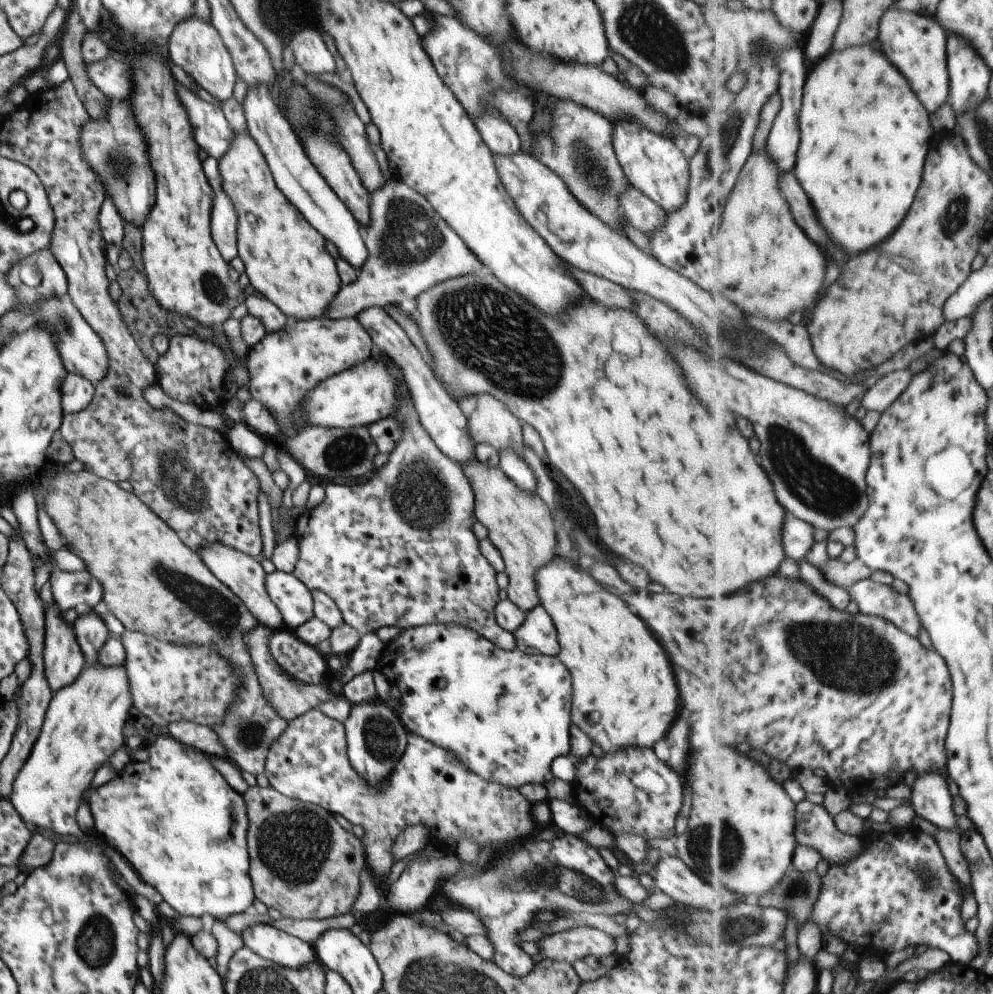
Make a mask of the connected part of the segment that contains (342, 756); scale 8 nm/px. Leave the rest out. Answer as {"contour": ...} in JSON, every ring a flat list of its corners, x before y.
{"contour":[[318,708,288,721,288,728,268,750,264,774,269,786,280,794,321,806,333,815,344,816,352,825,362,826,365,866,379,884,388,880,395,863,392,844,409,826,430,828,428,839,436,840,438,847,448,840,454,841,457,847,466,834,474,839,480,853,488,846,496,856,508,844,518,844,540,829,532,818,533,806,519,789,484,780,468,770,454,754,410,730,407,730,407,747,390,778,382,786,370,786,356,774,348,760,344,726,324,716]]}

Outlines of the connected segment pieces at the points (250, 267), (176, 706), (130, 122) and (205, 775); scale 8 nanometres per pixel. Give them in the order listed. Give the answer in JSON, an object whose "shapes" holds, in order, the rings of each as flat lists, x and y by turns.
{"shapes":[[[234,132,234,140,228,152,219,160,222,188,232,198,238,215,237,251,245,264,249,284,272,304,275,304,291,320,318,319,324,317,328,304,341,289,341,278,336,259,328,254,325,238,302,213,277,188,273,174,260,152,258,144,248,132]],[[130,630,119,639,126,648,126,676,132,702,144,716,160,726,180,720,192,720,210,728,222,724,240,686,240,676,226,658,212,654,208,648,176,646]],[[128,99,110,102,106,118,92,120,90,117,90,120,82,126,80,146,86,162,98,174,106,195,110,194,123,222,130,222,141,229,156,202,156,176,150,166,142,128,138,126,136,132,136,118,132,114,132,104]],[[171,735,160,736,152,746,148,746,148,756,148,760,144,762,125,764,115,778,104,786,96,787,96,794,88,792,88,804,98,835,114,848,147,884,152,884,152,860,148,854,150,848,168,848,168,844,204,844,206,848,214,848,214,872,224,872,228,876,228,884,216,882,216,902,220,902,220,912,216,914,216,918,224,921,232,914,246,912,248,907,252,906,255,894,249,873,250,857,246,838,248,817,243,795,224,780,207,755,182,744]]]}

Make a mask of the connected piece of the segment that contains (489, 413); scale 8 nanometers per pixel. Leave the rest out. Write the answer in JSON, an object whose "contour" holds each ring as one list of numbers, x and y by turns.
{"contour":[[490,394,477,398,476,409,467,420,474,444,486,442,498,452,512,450,524,459,522,423,508,410,506,404]]}

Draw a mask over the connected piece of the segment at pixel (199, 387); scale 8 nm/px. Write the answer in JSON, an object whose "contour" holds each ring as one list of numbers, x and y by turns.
{"contour":[[188,334,172,336,169,339,168,352,159,355,155,366,157,382,170,398,207,409,215,409,218,404,228,399,224,376,229,368,230,362,226,360,222,348,216,344,216,337,202,340,200,336]]}

